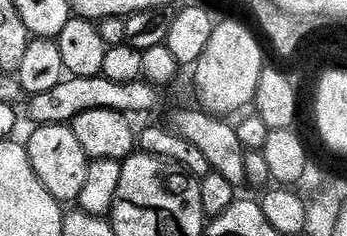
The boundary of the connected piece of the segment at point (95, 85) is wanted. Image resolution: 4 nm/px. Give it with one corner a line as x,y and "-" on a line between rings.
67,77
57,85
57,89
49,89
45,93
30,96
26,107
28,106
27,111
31,114
32,124
61,123
67,125
81,113
93,109
109,109
110,111
124,113
147,111
154,105
155,95
157,95
156,88
146,81
114,83
102,77
98,79
93,77
81,77
80,79

